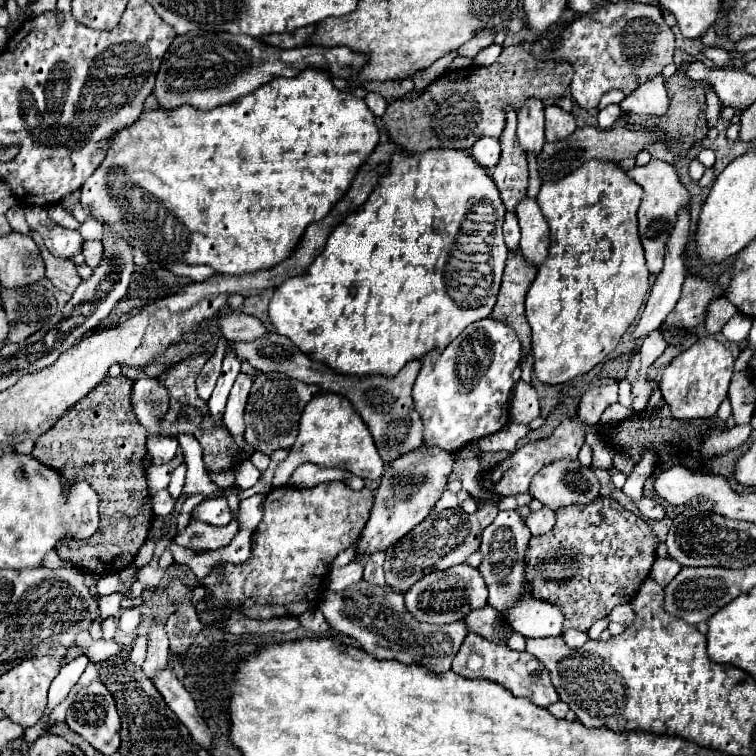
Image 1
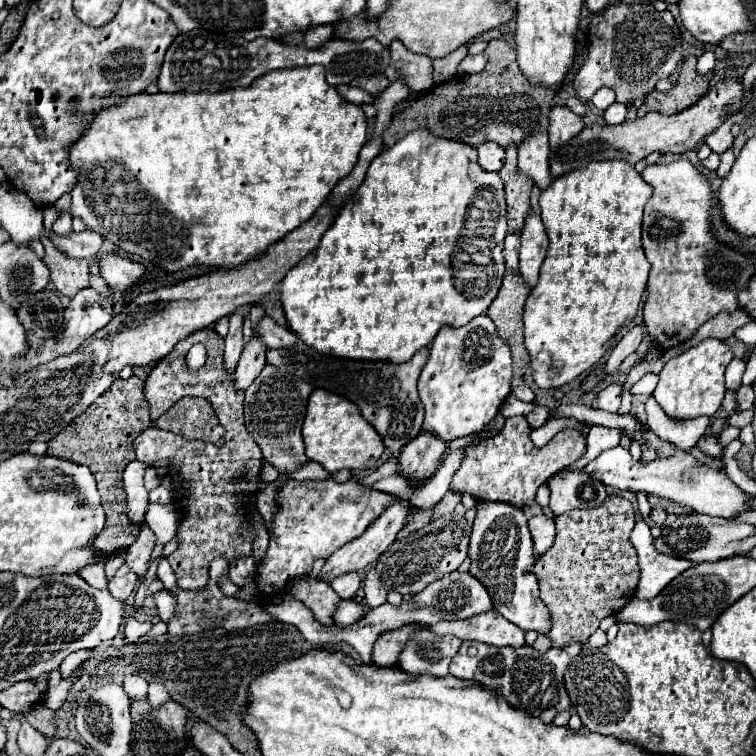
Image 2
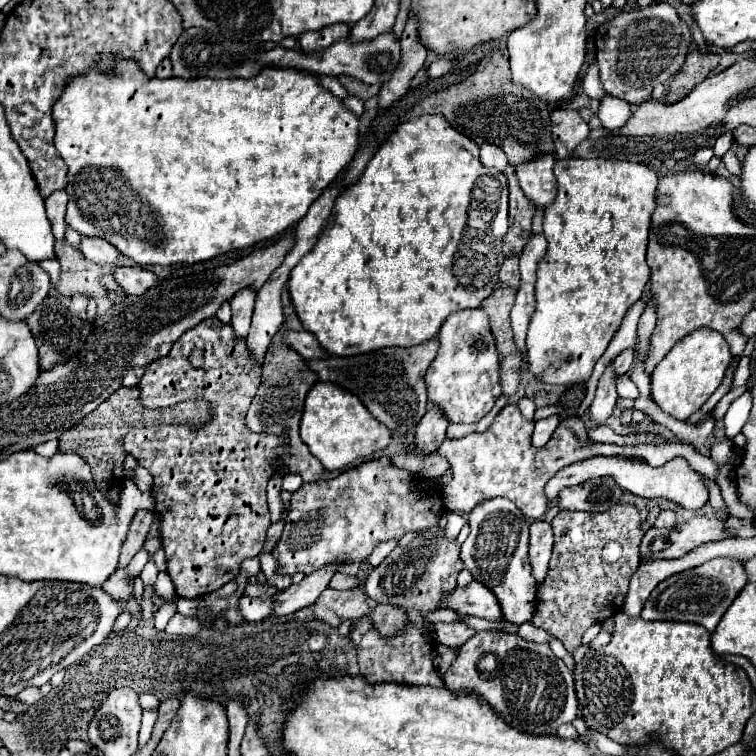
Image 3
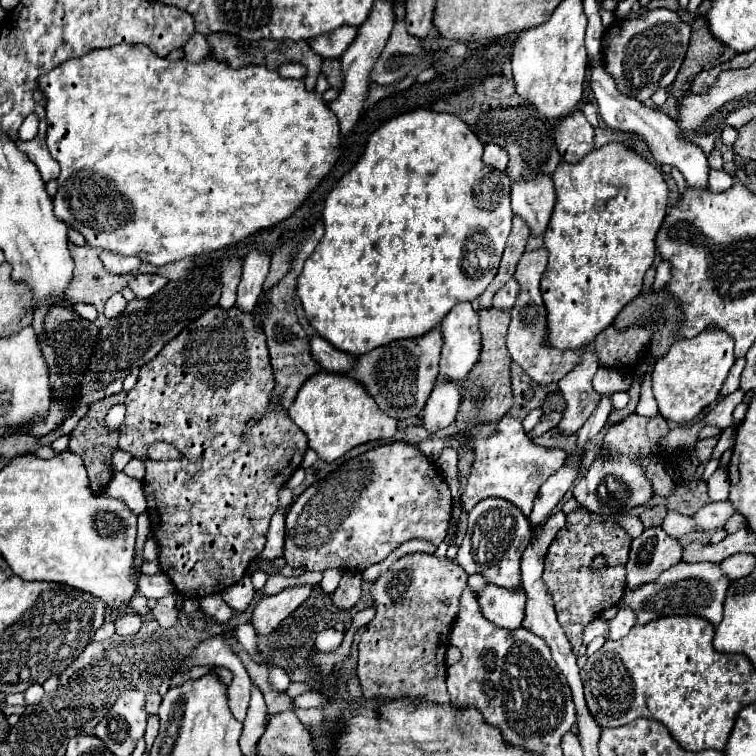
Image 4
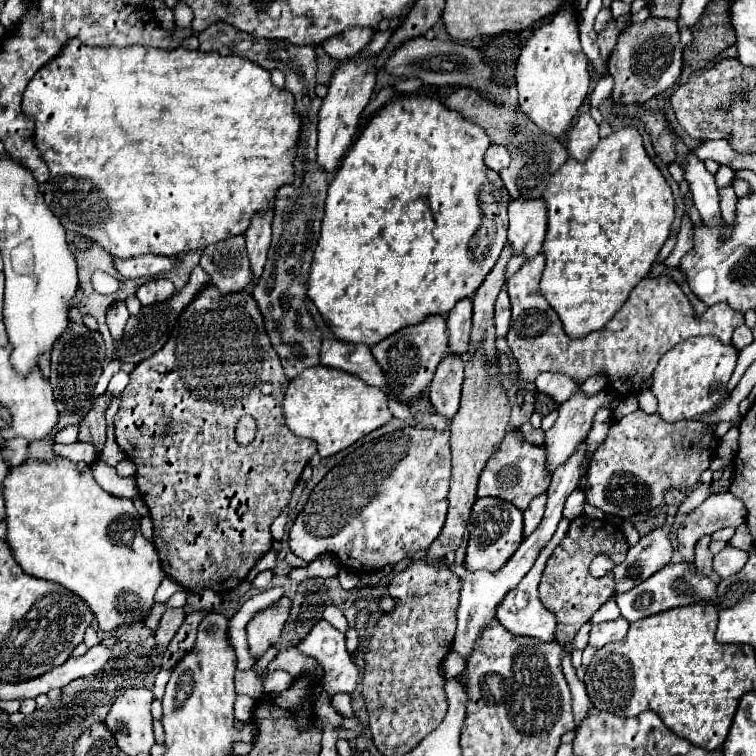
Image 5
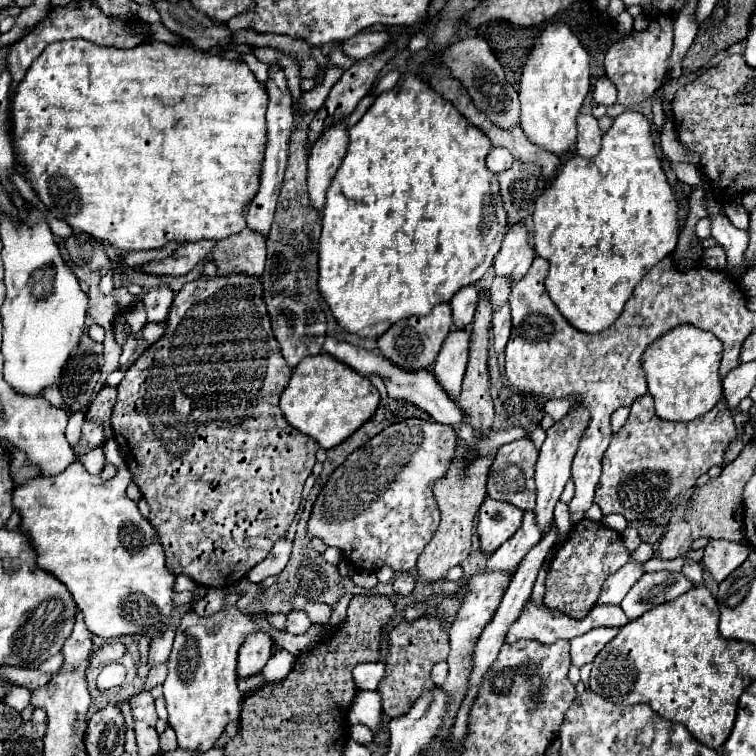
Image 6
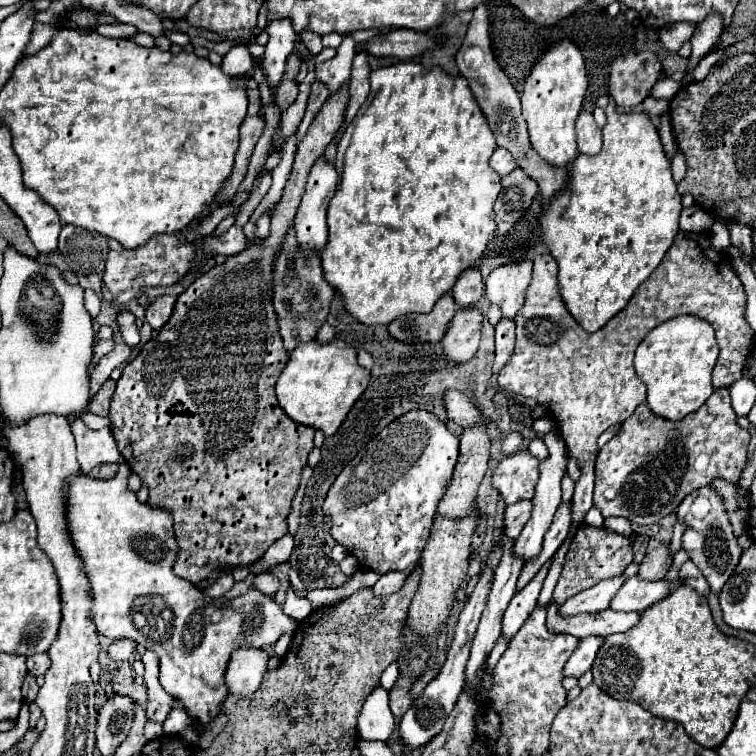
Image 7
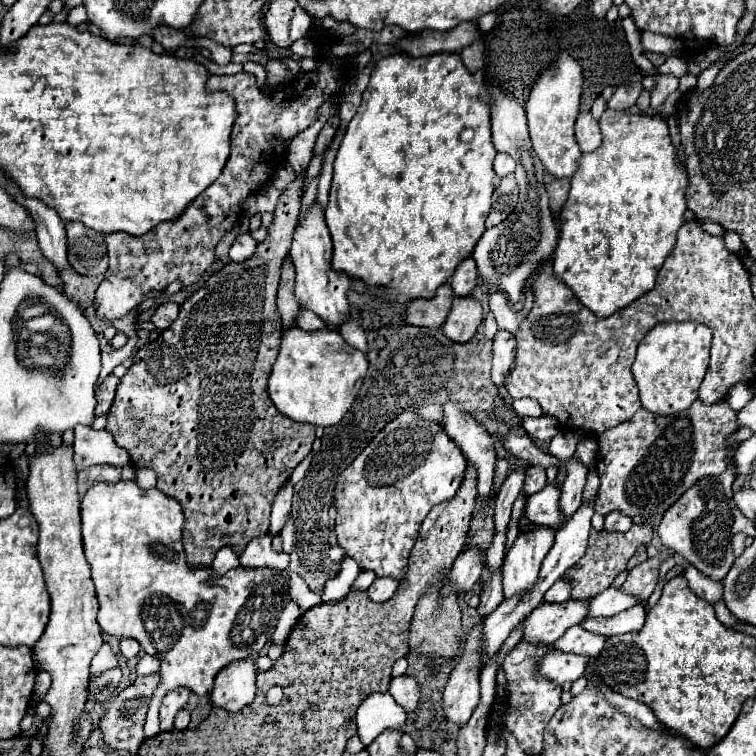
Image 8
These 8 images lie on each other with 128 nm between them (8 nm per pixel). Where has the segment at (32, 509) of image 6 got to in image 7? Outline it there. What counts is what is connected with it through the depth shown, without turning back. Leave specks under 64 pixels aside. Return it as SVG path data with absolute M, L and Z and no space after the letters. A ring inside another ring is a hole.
M122 462L118 474L110 480L96 480L86 474L72 474L66 484L66 514L68 530L76 552L82 558L84 572L88 574L92 608L90 618L94 620L96 632L120 640L130 638L148 650L156 652L160 658L160 684L170 692L186 710L188 726L178 734L188 746L198 744L196 726L208 726L222 712L222 702L228 698L228 688L224 682L224 672L230 654L240 646L274 646L280 638L280 628L274 626L274 598L260 594L258 590L248 590L246 596L238 596L232 602L198 602L196 608L196 586L172 572L176 560L176 540L172 534L172 514L166 510L150 508L140 504L136 494L128 490L128 466ZM192 616L202 620L202 640L198 644L198 626L192 626Z

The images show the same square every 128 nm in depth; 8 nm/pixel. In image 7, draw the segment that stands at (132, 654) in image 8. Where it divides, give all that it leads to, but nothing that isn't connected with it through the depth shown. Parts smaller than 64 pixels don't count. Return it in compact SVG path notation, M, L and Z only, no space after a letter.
M116 640L110 648L108 648L108 656L116 662L128 660L136 650L136 642L134 640Z

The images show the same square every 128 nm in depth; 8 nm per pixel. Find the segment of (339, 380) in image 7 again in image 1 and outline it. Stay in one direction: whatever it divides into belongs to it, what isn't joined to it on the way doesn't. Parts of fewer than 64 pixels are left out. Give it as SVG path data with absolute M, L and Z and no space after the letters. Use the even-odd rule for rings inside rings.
M332 392L316 394L304 408L296 442L288 458L280 462L274 472L274 482L272 482L274 488L286 486L292 472L306 462L312 462L324 468L344 468L364 480L376 480L382 476L382 470L384 470L384 462L378 456L378 450L374 446L368 426L364 426L364 420L360 418L360 414L356 414L350 400ZM562 420L560 426L544 440L538 440L538 442L530 442L526 446L522 446L518 452L514 452L512 456L508 456L506 460L502 460L498 466L494 466L492 470L488 470L484 474L484 486L500 496L514 496L514 494L520 494L520 492L526 492L528 486L530 486L530 480L532 476L542 468L546 466L548 462L554 462L554 460L560 460L560 458L568 458L568 460L576 460L578 458L578 452L584 444L584 436L586 436L586 430L584 430L584 424L580 420Z

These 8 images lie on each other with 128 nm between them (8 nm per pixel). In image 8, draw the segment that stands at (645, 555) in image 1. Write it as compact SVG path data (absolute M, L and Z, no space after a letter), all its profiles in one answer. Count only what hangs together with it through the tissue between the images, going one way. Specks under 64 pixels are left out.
M636 522L624 534L606 532L606 530L602 530L602 532L590 530L588 550L586 550L584 558L580 558L580 562L576 566L572 566L572 570L568 570L568 574L564 574L564 580L570 580L570 584L572 584L572 590L570 590L572 598L586 600L586 598L592 598L592 596L604 592L612 584L612 580L626 568L626 564L634 556L636 548L640 544L650 544L650 538L652 538L652 528L642 522Z

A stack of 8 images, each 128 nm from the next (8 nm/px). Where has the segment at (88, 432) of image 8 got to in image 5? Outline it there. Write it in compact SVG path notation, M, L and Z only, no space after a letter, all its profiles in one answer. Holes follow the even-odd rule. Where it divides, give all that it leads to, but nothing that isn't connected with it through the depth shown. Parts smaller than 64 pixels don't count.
M68 426L64 430L60 430L54 438L54 442L60 442L60 444L72 444L76 442L76 436L78 436L78 426ZM102 460L94 462L92 464L92 474L96 478L96 482L112 496L116 498L128 498L128 500L134 500L138 498L138 486L136 486L136 480L134 478L122 478L116 474L116 470L108 464L104 464Z

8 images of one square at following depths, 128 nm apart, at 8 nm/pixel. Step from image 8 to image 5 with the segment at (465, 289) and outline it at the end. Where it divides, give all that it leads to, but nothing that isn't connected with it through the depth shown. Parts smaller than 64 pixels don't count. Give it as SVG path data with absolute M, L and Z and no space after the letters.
M460 300L454 310L446 318L448 326L448 354L466 354L470 344L470 328L472 328L472 300Z

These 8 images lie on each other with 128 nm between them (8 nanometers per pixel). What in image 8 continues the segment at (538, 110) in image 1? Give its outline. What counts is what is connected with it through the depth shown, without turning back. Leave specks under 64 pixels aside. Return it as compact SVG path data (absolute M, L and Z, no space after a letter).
M528 286L528 290L524 290L524 298L520 304L512 304L504 294L500 294L500 290L490 290L490 310L496 316L498 328L508 330L512 334L516 334L520 322L524 320L524 316L528 314L528 310L532 308L534 296L532 296L532 288Z

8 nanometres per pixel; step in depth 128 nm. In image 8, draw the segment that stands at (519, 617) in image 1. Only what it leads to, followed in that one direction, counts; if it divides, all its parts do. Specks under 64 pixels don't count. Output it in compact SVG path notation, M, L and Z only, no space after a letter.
M548 484L544 490L532 494L526 500L524 516L532 524L546 524L552 528L560 528L562 514L558 508L558 500L560 500L560 488L556 484Z

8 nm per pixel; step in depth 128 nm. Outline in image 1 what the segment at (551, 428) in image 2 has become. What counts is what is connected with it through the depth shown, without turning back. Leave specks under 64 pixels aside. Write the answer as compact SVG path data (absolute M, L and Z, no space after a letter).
M510 424L510 428L506 428L481 438L477 444L479 455L492 451L512 451L512 446L516 446L516 442L528 432L526 426L518 426L518 424Z

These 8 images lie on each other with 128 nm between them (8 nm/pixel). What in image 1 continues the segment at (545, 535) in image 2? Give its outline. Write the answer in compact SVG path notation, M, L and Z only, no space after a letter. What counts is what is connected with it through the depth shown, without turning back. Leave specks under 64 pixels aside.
M542 506L540 510L530 512L524 522L532 534L546 534L554 526L554 510L548 510L546 506Z

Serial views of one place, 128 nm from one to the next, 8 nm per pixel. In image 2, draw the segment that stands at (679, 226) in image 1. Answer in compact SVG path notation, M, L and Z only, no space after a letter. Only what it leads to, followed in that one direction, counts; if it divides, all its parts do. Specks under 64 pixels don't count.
M638 324L638 326L630 328L630 330L622 336L622 340L618 342L618 346L612 350L612 354L610 354L608 362L606 362L604 372L606 372L606 374L614 374L616 368L624 362L624 358L638 350L638 346L640 346L642 340L644 340L644 324Z

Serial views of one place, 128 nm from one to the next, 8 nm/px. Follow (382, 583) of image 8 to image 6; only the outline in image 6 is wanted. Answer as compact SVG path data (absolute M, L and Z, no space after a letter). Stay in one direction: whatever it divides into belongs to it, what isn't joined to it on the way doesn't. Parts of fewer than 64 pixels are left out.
M412 572L398 574L398 576L394 578L394 584L392 584L394 592L400 594L400 596L410 596L412 590L414 590L414 586L416 586L416 576L414 576Z

